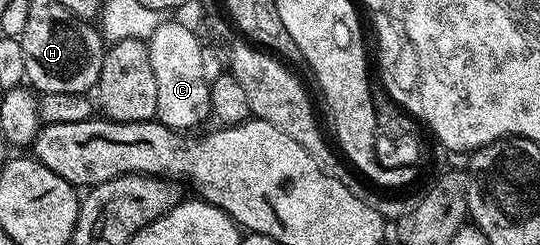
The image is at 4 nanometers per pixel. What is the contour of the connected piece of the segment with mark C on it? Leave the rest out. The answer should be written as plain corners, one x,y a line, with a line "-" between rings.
162,20
147,41
151,69
154,70
155,85
158,86
156,120
176,131
188,131
211,115
210,82
205,75
203,45
186,23

